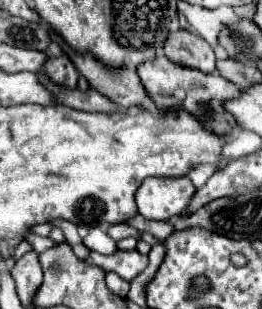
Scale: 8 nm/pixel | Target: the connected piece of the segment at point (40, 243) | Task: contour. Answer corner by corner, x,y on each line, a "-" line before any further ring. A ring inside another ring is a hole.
29,235
27,241
33,245
35,251
45,251
45,249
51,249
57,245
57,241
53,241
51,237
39,237
39,235

